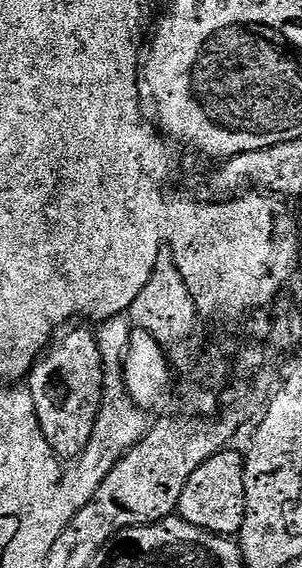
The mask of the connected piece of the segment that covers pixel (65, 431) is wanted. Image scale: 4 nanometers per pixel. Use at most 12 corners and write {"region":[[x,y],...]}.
{"region":[[91,328],[57,332],[26,378],[57,457],[90,443],[104,398]]}

